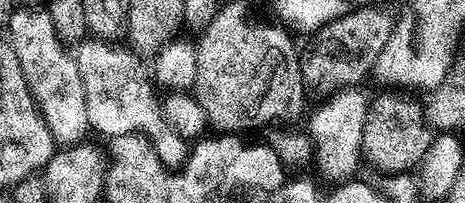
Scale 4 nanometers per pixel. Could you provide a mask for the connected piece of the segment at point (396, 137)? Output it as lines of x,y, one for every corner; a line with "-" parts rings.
383,90
379,97
370,101
364,120
362,159
385,174
406,173
414,169
430,148
433,139
420,101
410,100
410,95
399,90

